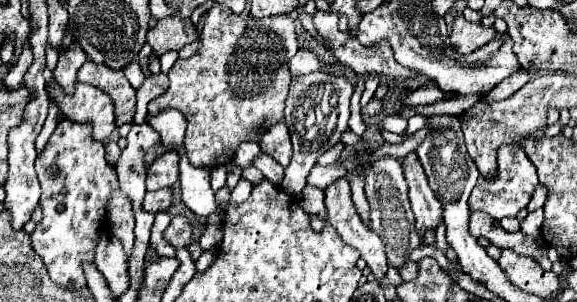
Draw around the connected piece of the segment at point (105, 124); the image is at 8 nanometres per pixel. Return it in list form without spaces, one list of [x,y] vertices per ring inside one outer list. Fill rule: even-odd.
[[[76,80],[74,94],[64,94],[60,84],[50,82],[46,86],[48,98],[58,102],[58,108],[64,118],[78,124],[92,124],[92,138],[104,142],[114,128],[114,104],[112,100],[92,84],[82,84]],[[62,102],[62,104],[60,104]]]

